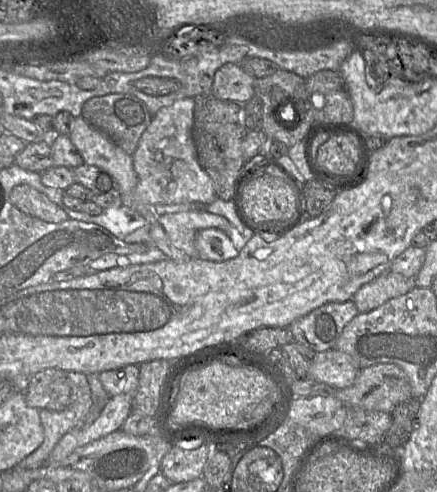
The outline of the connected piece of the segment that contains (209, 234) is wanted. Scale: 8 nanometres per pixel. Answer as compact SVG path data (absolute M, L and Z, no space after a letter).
M217 228L199 230L195 236L195 247L200 259L213 262L230 260L240 252L230 237Z

